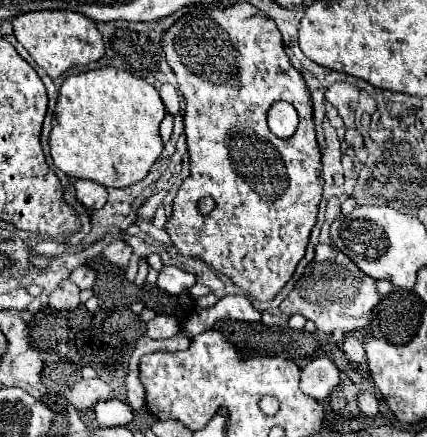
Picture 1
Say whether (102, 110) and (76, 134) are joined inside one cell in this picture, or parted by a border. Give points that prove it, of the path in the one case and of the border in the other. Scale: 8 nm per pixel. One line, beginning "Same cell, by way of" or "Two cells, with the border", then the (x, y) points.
Same cell, by way of (82, 136)

